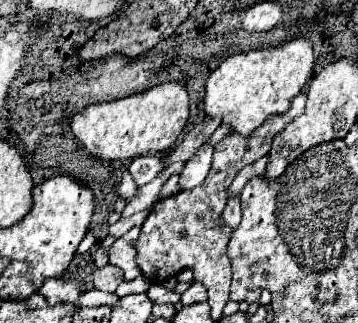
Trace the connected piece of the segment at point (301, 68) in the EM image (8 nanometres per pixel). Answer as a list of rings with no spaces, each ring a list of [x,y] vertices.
[[[294,39],[286,45],[232,55],[222,61],[206,81],[204,109],[208,117],[220,117],[232,131],[248,137],[256,127],[264,123],[268,115],[288,111],[290,99],[300,93],[308,77],[312,75],[314,53],[308,39]]]

